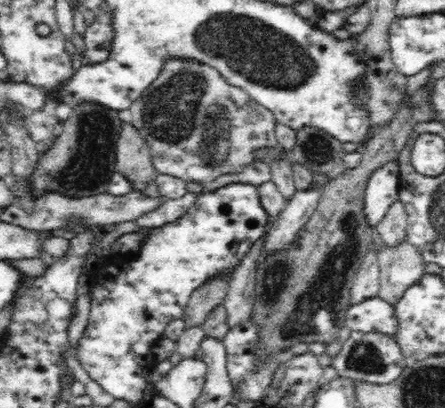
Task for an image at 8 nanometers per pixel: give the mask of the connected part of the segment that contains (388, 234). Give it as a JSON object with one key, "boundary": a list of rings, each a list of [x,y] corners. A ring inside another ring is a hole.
{"boundary":[[[400,200],[388,208],[384,219],[375,228],[383,245],[395,248],[405,242],[407,239],[407,216],[406,209]]]}

